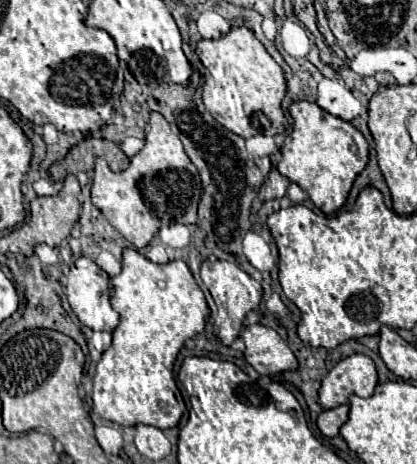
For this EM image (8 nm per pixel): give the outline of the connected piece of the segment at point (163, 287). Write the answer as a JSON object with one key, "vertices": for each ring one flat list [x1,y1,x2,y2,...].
{"vertices":[[134,248,124,250,122,272,110,280,112,296,110,304,120,314,120,324,112,332,112,344,106,350,94,372,94,388,92,388,92,410,114,424,120,426,136,426,150,424,156,428,174,428,182,416,180,402,176,400,176,380,174,380,174,360,188,338,194,338,205,329,210,308,206,308,204,292,198,288,190,268,184,260,172,260,166,264,154,264,146,256,138,254]]}

